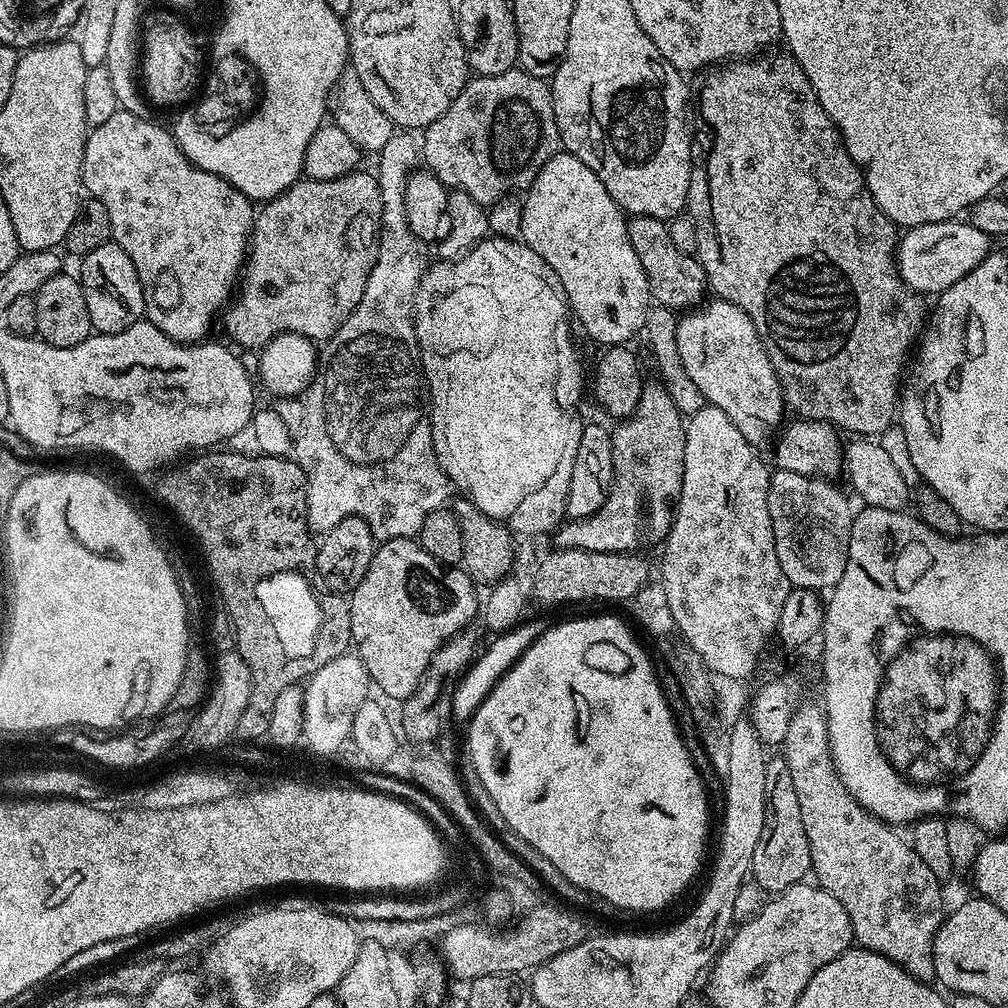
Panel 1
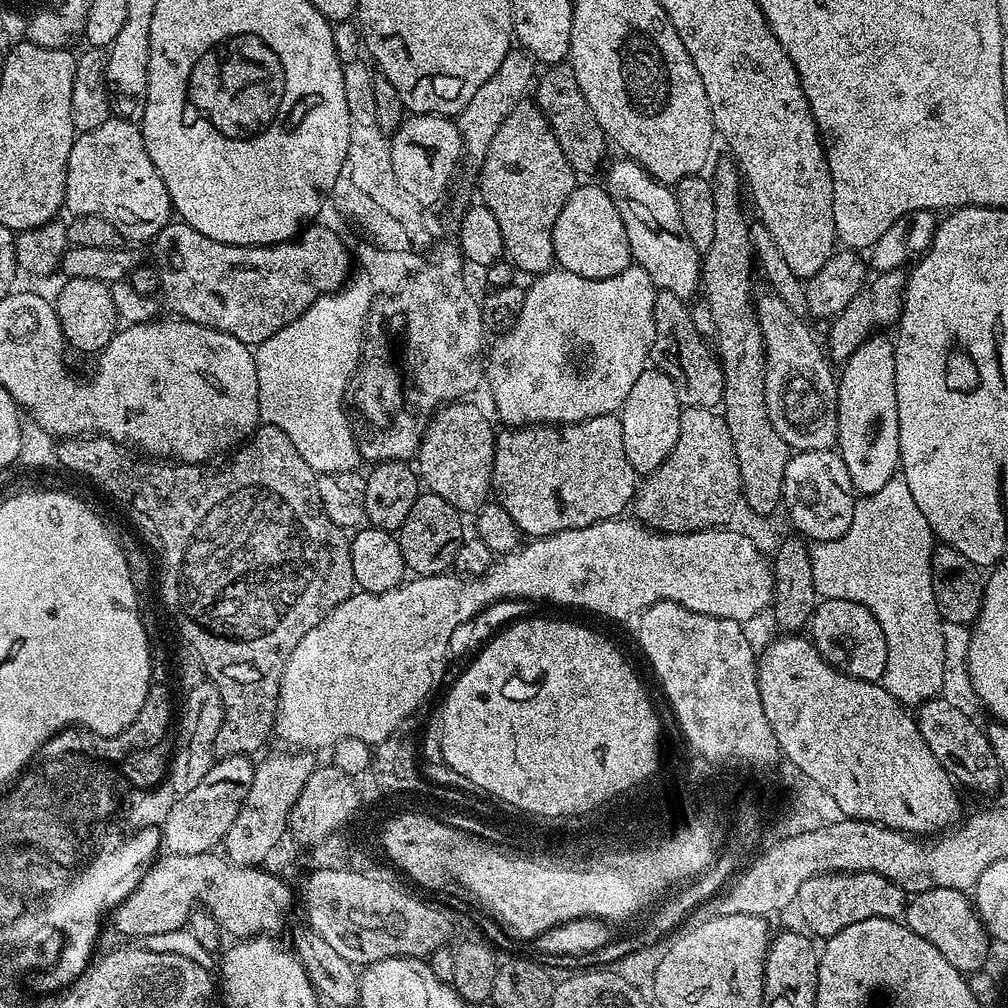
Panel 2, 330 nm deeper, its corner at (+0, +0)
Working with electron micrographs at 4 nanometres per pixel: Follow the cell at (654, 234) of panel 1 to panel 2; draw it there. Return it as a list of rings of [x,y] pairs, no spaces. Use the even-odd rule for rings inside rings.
[[[571,63],[551,65],[545,72],[548,73],[541,80],[539,77],[534,84],[536,107],[548,120],[550,130],[554,130],[554,138],[558,138],[558,146],[562,146],[562,154],[566,154],[566,162],[570,162],[573,170],[578,174],[596,171],[599,173],[605,163],[604,155],[607,154],[608,148],[610,149],[610,141],[602,126],[598,126],[594,110],[590,110],[590,102],[586,102],[586,94],[582,94],[582,86],[578,86],[578,78]]]

